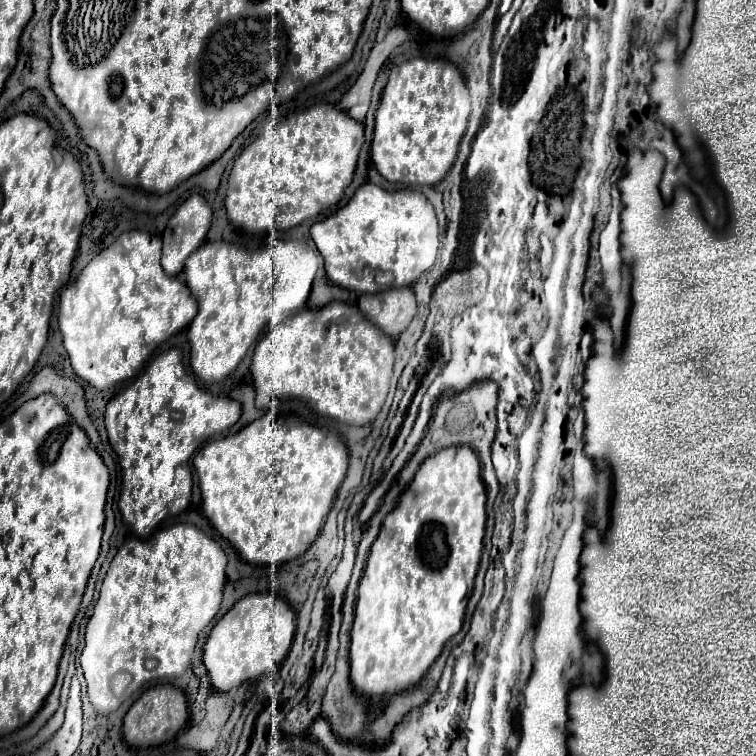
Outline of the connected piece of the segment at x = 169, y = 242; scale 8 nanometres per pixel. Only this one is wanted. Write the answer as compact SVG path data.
M199 194L189 196L177 212L169 218L163 232L163 260L165 274L177 276L187 256L205 242L205 234L211 226L211 208Z

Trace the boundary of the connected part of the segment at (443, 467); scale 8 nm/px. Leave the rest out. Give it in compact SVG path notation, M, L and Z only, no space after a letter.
M451 446L451 448L443 448L443 450L435 452L433 456L429 456L421 464L421 468L417 470L413 482L403 492L397 508L387 514L387 518L385 518L385 522L381 526L381 534L377 536L377 542L373 542L373 546L371 546L367 568L365 568L365 574L361 578L361 584L359 584L359 596L357 596L357 606L355 606L355 620L353 620L353 628L351 628L351 650L349 650L351 682L353 682L357 692L367 694L367 696L383 696L383 694L397 694L397 692L407 690L409 686L419 682L419 678L437 660L437 656L443 650L443 644L447 640L451 640L461 630L465 606L467 606L467 600L469 600L471 590L473 590L473 580L475 580L475 574L477 574L477 568L479 568L479 560L481 560L481 550L483 550L485 500L487 498L485 498L485 486L483 486L483 480L481 480L481 462L477 464L477 454L469 446Z

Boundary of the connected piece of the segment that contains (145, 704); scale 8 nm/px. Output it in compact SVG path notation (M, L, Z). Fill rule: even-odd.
M171 684L151 686L141 694L141 698L129 708L123 720L123 736L131 746L157 746L171 740L187 722L187 698L183 690Z

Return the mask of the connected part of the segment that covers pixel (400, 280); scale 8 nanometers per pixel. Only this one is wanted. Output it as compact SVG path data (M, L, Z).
M369 182L359 186L335 214L323 222L315 222L311 238L325 260L327 278L337 286L357 292L379 292L381 288L415 284L433 266L439 248L435 210L421 192L389 192Z

